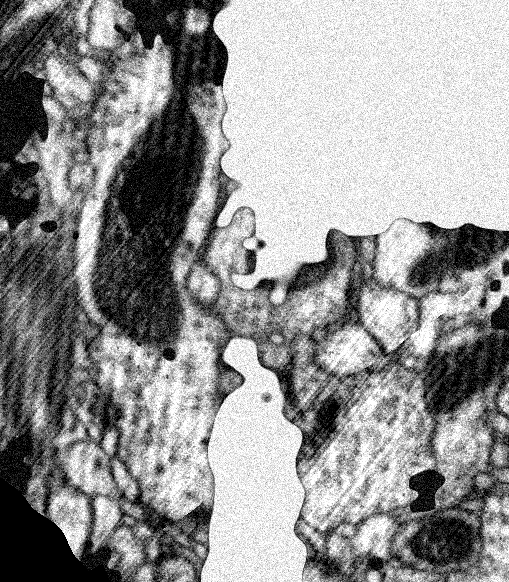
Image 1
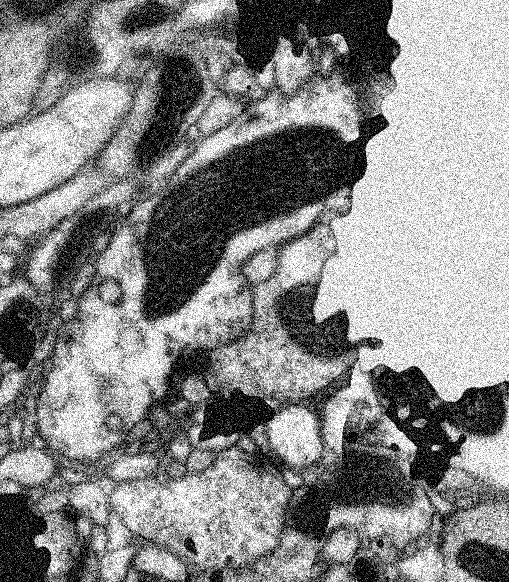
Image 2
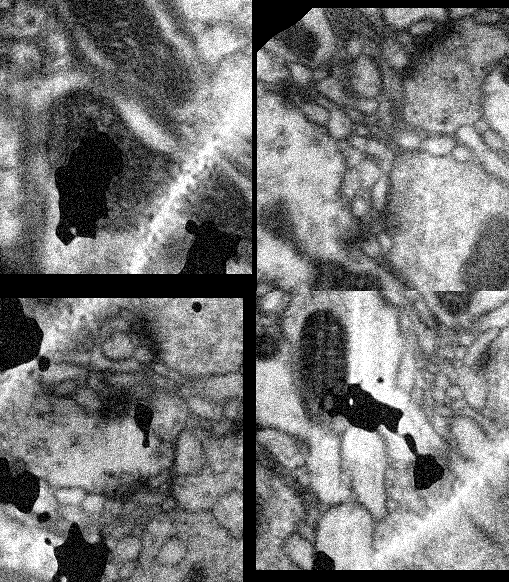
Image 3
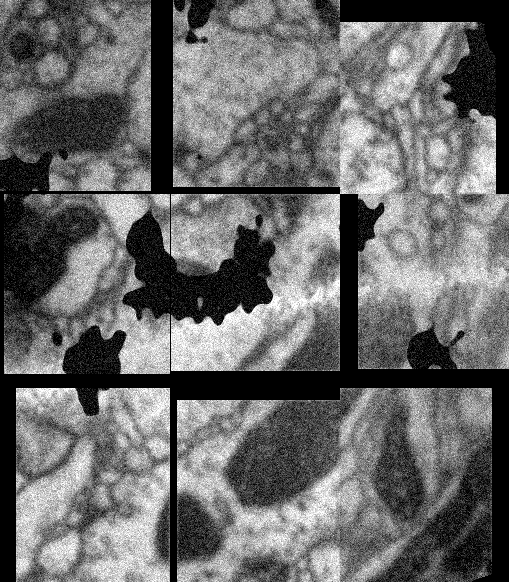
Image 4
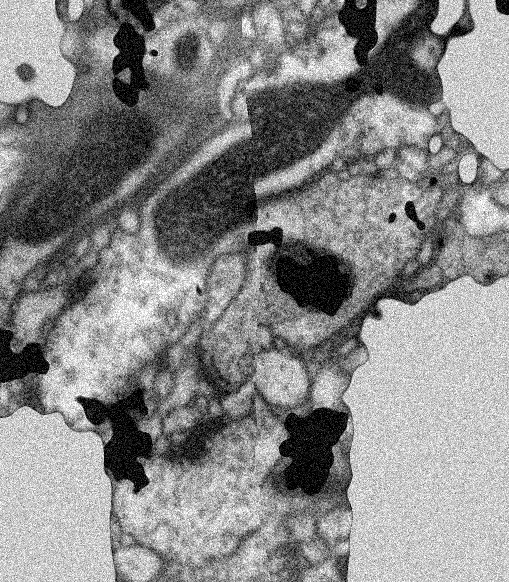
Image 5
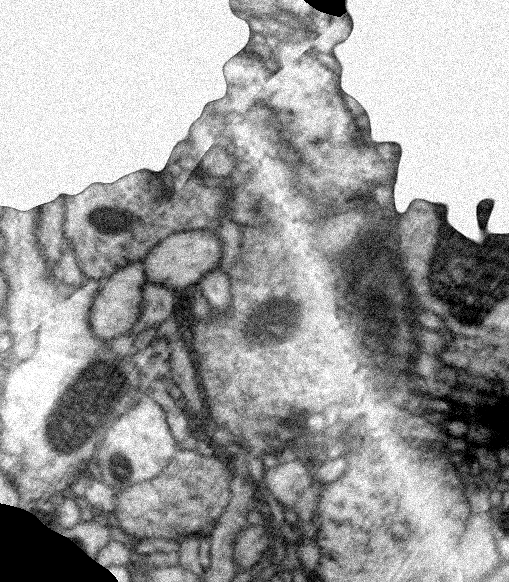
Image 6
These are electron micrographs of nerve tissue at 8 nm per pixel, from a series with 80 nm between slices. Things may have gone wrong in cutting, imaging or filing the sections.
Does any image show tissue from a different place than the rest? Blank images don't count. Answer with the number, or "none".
none

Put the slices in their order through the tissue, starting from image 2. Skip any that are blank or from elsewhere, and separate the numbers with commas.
2, 4, 1, 5, 3, 6

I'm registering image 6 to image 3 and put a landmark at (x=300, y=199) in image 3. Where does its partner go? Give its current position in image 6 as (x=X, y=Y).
(x=369, y=496)

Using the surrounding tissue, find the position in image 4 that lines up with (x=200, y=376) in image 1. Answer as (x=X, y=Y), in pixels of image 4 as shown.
(x=319, y=227)

